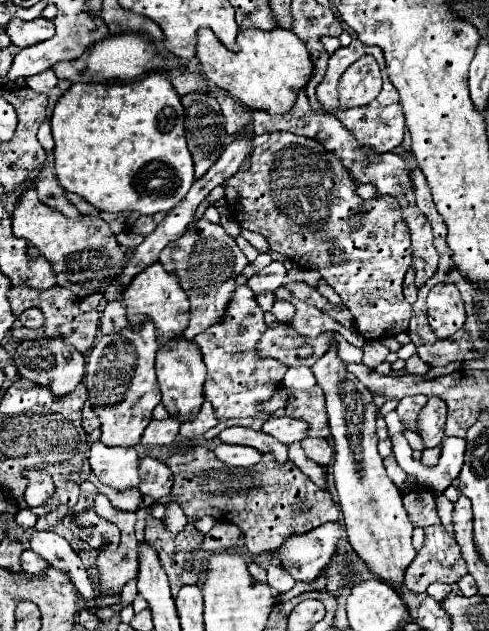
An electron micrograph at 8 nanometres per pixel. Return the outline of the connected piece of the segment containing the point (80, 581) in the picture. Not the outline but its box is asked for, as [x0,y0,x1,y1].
[28,530,96,608]

